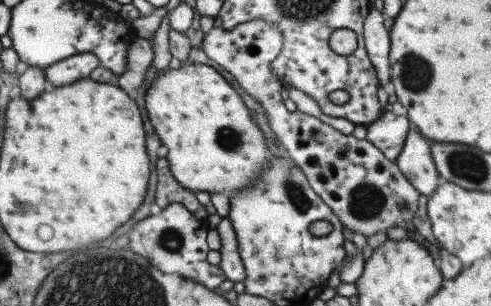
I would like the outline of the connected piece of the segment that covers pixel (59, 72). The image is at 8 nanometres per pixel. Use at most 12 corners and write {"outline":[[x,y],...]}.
{"outline":[[82,52],[44,69],[50,87],[90,77],[98,56]]}

